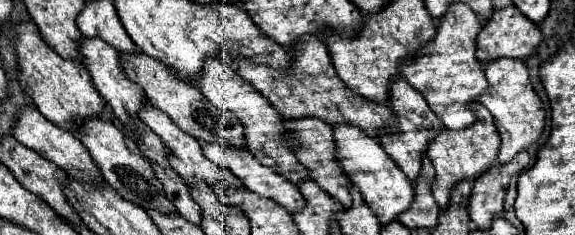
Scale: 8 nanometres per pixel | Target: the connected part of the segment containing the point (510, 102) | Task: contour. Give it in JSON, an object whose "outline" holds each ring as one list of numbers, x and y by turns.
{"outline":[[498,59,494,63,486,65,486,79,490,81,490,91,486,95,480,95,478,101,492,113,496,129,502,137,498,163,512,161,522,149,532,145,540,139,542,129,545,126,545,109,540,97,534,93,532,83,528,79,528,69,524,61,518,59]]}

